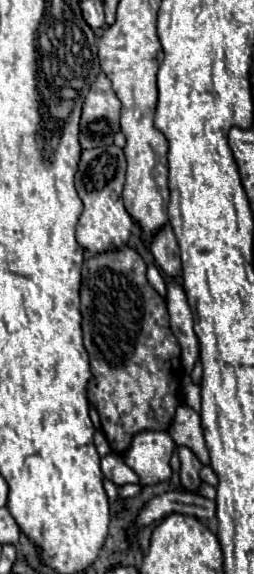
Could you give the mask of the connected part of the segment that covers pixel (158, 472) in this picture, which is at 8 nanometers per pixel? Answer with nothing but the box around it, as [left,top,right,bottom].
[121,431,175,487]

